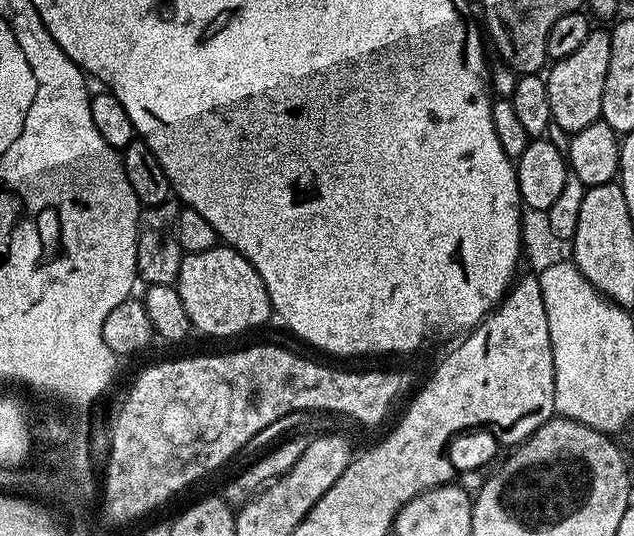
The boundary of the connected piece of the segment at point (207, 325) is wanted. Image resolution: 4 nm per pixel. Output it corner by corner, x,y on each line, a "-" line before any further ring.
216,246
204,252
192,252
184,255
179,267
177,287
181,302
185,302
185,314
189,314
192,329
207,336
235,336
238,332
247,332
250,328
259,328
267,319
272,319
273,309
265,282
257,270
234,248

